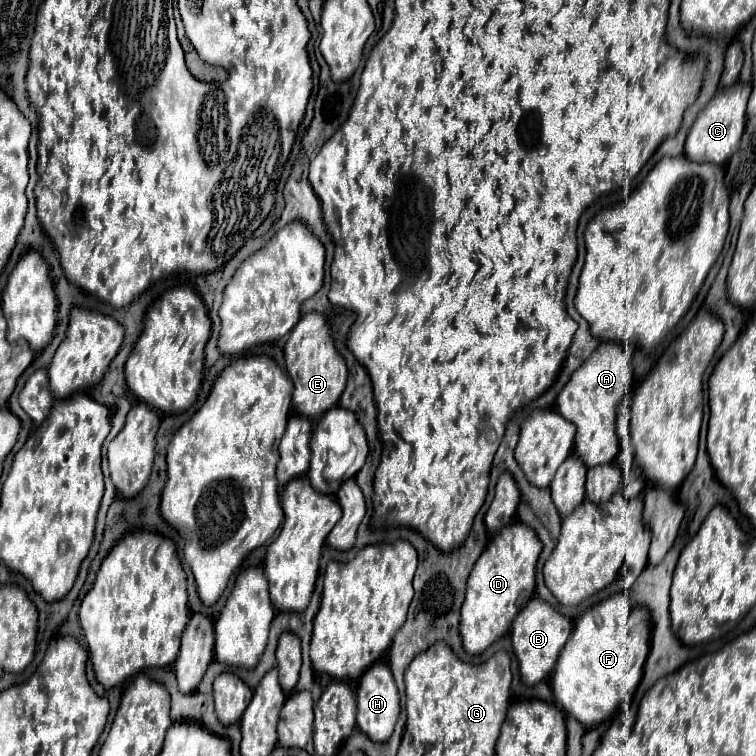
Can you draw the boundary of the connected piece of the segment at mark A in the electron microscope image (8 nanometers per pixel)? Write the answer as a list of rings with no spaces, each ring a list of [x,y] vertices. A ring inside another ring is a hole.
[[[601,343],[595,353],[571,375],[567,385],[557,397],[557,411],[569,423],[577,427],[575,433],[575,453],[583,457],[587,467],[611,463],[619,453],[617,435],[617,411],[629,389],[631,369],[629,361],[619,343]]]

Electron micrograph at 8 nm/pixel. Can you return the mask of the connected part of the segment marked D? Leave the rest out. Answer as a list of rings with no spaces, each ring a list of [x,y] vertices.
[[[521,523],[505,527],[483,555],[477,559],[469,579],[467,579],[467,595],[461,607],[459,633],[463,639],[463,647],[471,655],[483,653],[493,641],[503,637],[515,615],[527,605],[535,591],[535,565],[541,553],[541,543],[535,537],[533,529],[527,529]]]

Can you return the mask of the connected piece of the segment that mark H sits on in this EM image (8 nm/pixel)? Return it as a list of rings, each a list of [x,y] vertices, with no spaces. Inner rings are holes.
[[[379,661],[373,667],[369,667],[365,671],[365,675],[361,677],[361,683],[357,689],[357,719],[359,719],[357,725],[365,735],[369,735],[371,741],[387,743],[393,733],[393,727],[397,723],[399,711],[401,711],[399,709],[399,693],[397,693],[391,669],[387,663]]]

